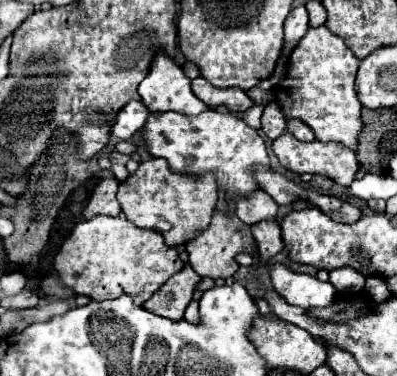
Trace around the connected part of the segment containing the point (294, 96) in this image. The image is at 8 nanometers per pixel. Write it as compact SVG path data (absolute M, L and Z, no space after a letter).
M326 26L310 28L286 62L282 92L288 98L280 98L280 84L274 88L276 104L280 106L284 118L302 120L312 128L316 140L320 142L338 142L350 150L356 150L358 136L362 132L362 104L354 90L358 62L360 60L350 54L344 40L334 36Z

